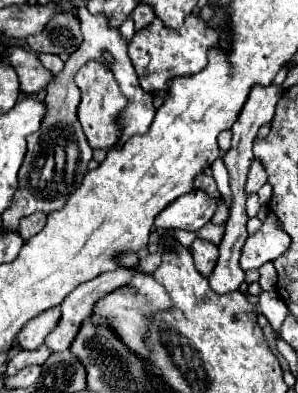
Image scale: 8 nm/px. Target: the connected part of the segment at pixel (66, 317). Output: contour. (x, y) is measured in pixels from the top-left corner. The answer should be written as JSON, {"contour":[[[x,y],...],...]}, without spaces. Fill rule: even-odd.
{"contour":[[[117,268],[113,272],[105,272],[91,282],[85,282],[83,286],[75,288],[61,304],[61,320],[59,326],[45,338],[47,346],[55,352],[67,350],[77,336],[81,324],[89,318],[91,308],[99,298],[109,294],[111,290],[123,286],[133,274],[127,274],[125,268]]]}

